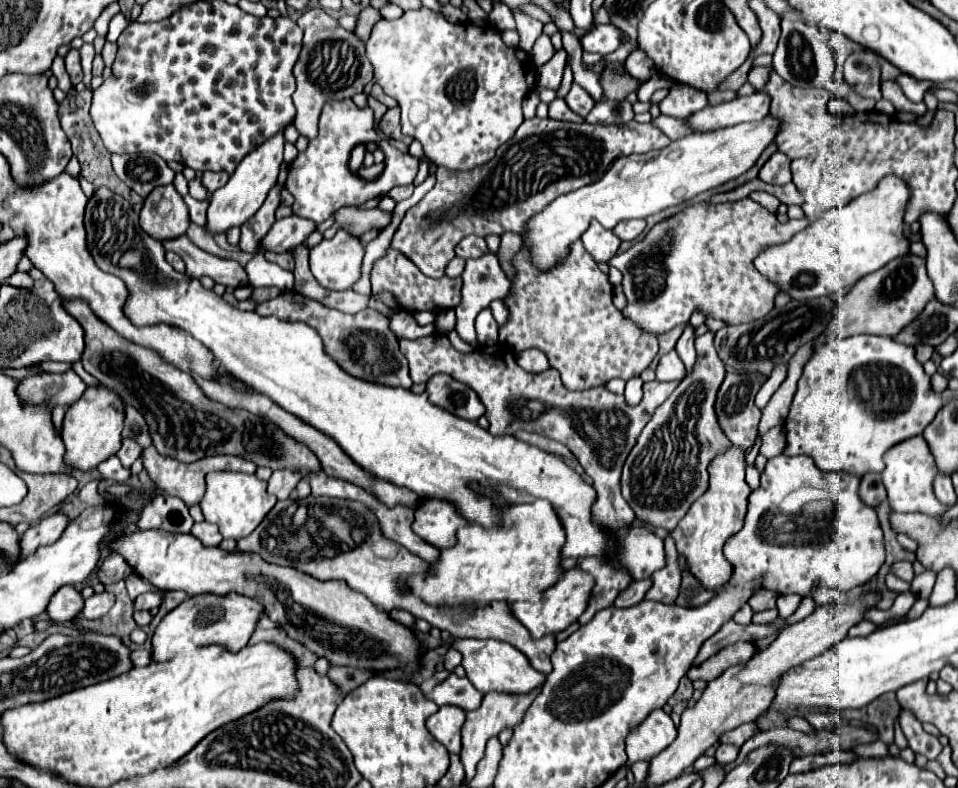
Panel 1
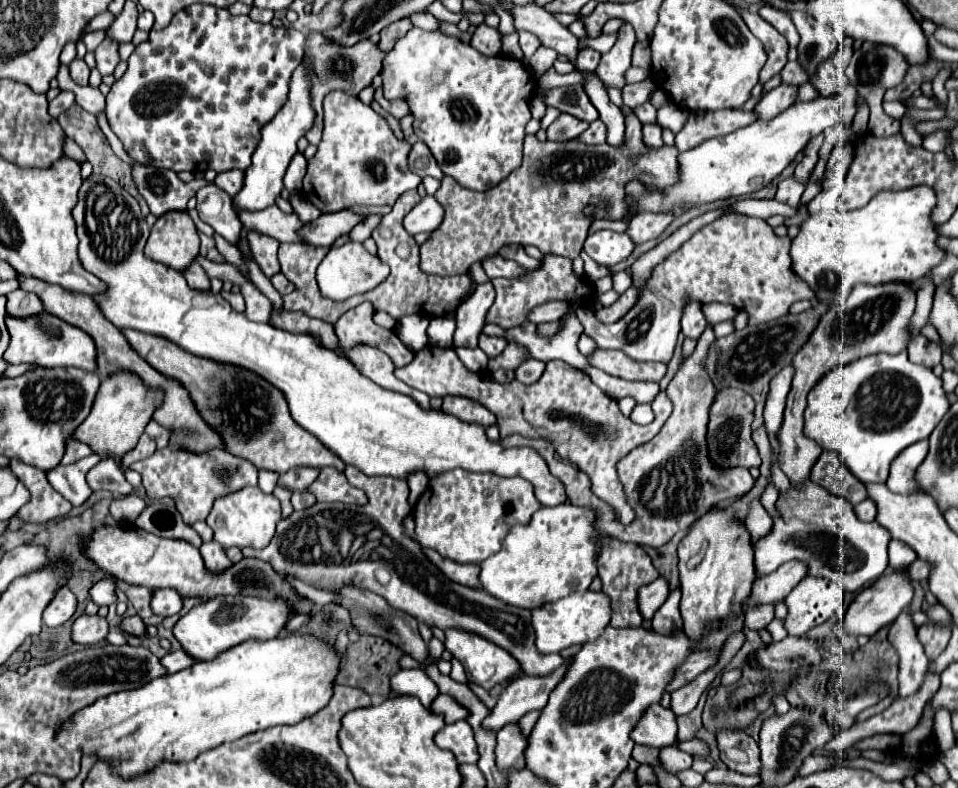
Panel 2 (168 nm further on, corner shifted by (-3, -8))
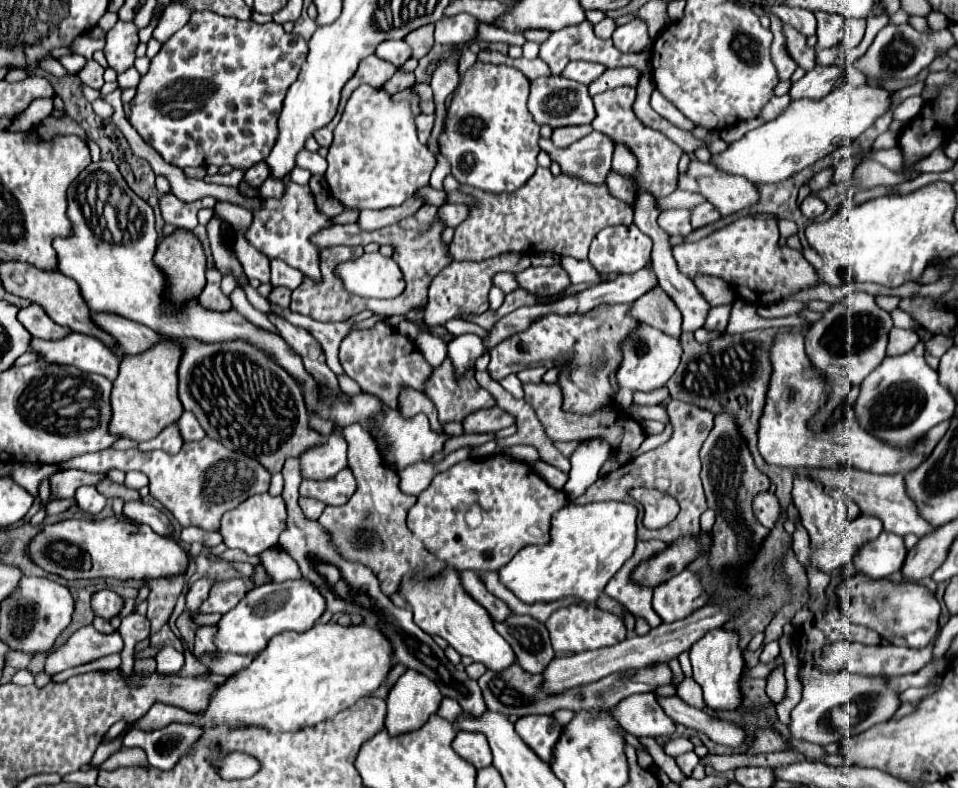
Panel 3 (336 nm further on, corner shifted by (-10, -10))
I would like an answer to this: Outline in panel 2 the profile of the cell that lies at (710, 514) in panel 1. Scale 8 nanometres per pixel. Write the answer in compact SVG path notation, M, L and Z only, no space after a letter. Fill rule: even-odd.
M729 506L711 508L701 516L679 542L679 580L681 580L681 616L687 636L701 638L699 650L715 648L721 650L727 634L743 628L741 604L749 596L749 588L755 580L753 572L753 546L747 526L733 516ZM735 612L735 618L723 630L705 632L705 624L711 620L727 618Z

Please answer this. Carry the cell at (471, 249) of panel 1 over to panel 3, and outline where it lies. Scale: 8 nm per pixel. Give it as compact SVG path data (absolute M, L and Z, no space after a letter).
M560 264L548 266L548 268L532 266L524 270L524 274L516 274L516 278L524 290L536 296L552 296L552 294L564 292L570 286L570 278Z

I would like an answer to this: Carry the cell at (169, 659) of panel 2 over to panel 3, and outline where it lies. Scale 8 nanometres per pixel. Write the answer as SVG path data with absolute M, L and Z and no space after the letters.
M222 654L216 658L200 658L200 662L204 662L206 666L210 666L210 670L214 674L222 674L222 676L232 676L232 672L240 672L242 668L248 666L248 662L252 662L254 656L238 656L238 654Z

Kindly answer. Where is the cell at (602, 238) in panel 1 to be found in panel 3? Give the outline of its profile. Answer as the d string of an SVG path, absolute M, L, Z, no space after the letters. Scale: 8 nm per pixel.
M634 224L604 228L590 246L588 260L600 274L634 274L650 264L652 240Z

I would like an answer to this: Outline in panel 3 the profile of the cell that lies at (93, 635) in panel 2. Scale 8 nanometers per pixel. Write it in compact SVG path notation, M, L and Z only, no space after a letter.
M84 626L78 632L74 632L64 646L48 654L44 672L48 676L54 676L62 670L92 662L96 658L122 652L124 644L118 632L114 634L100 634L94 630L94 626Z

